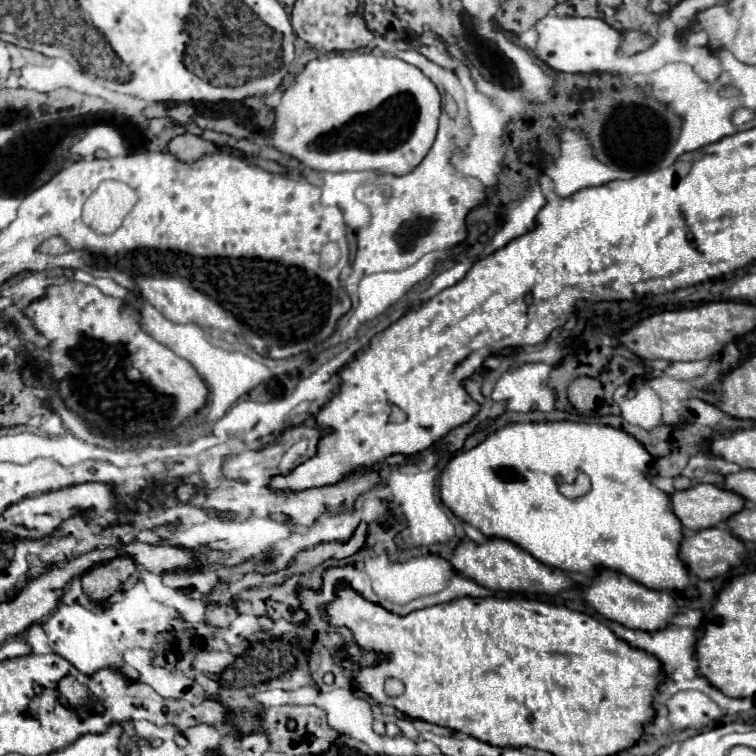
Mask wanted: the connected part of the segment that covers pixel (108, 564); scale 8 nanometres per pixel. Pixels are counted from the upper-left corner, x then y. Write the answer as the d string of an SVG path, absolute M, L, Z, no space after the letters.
M114 557L100 565L94 565L90 571L82 575L82 589L84 593L94 599L102 601L108 599L134 571L132 557Z

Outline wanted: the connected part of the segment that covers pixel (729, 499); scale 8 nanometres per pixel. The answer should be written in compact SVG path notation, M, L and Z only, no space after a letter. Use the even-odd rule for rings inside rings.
M700 483L684 491L674 491L670 505L682 527L696 531L722 523L724 517L738 513L744 507L744 499L736 497L736 493L724 493L716 485Z

